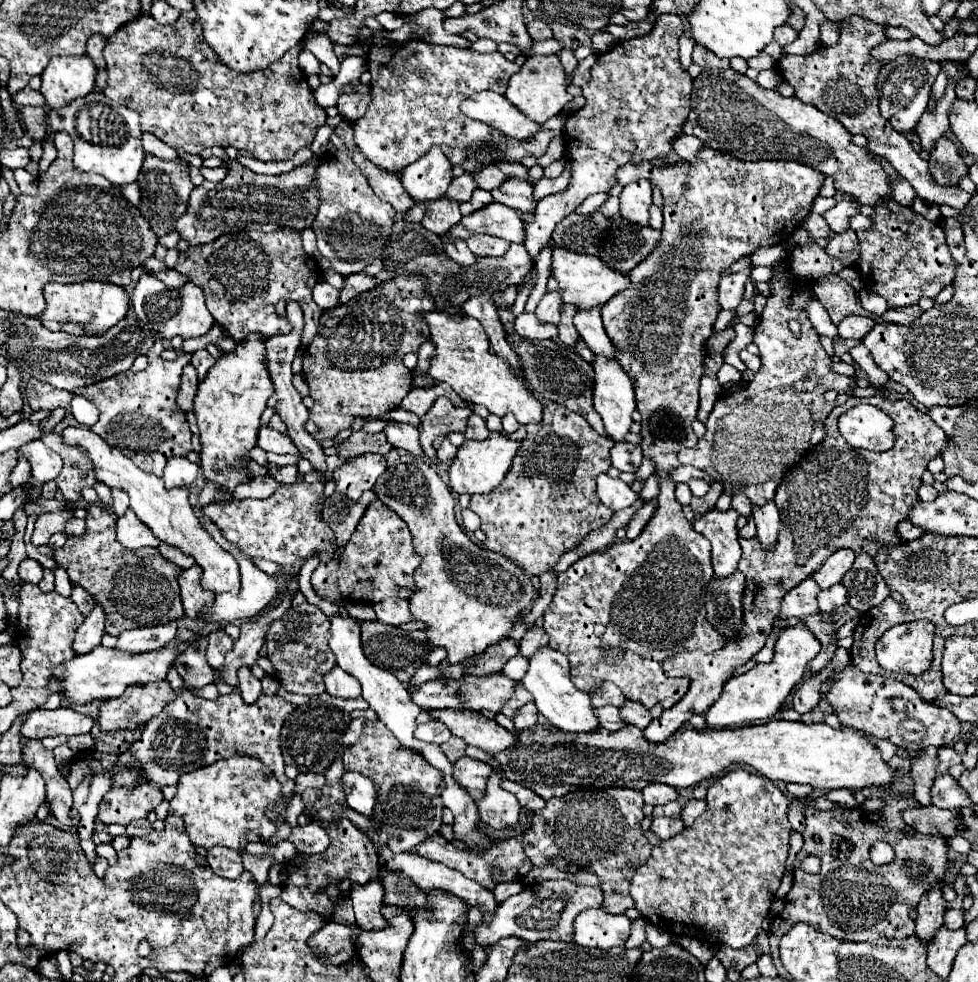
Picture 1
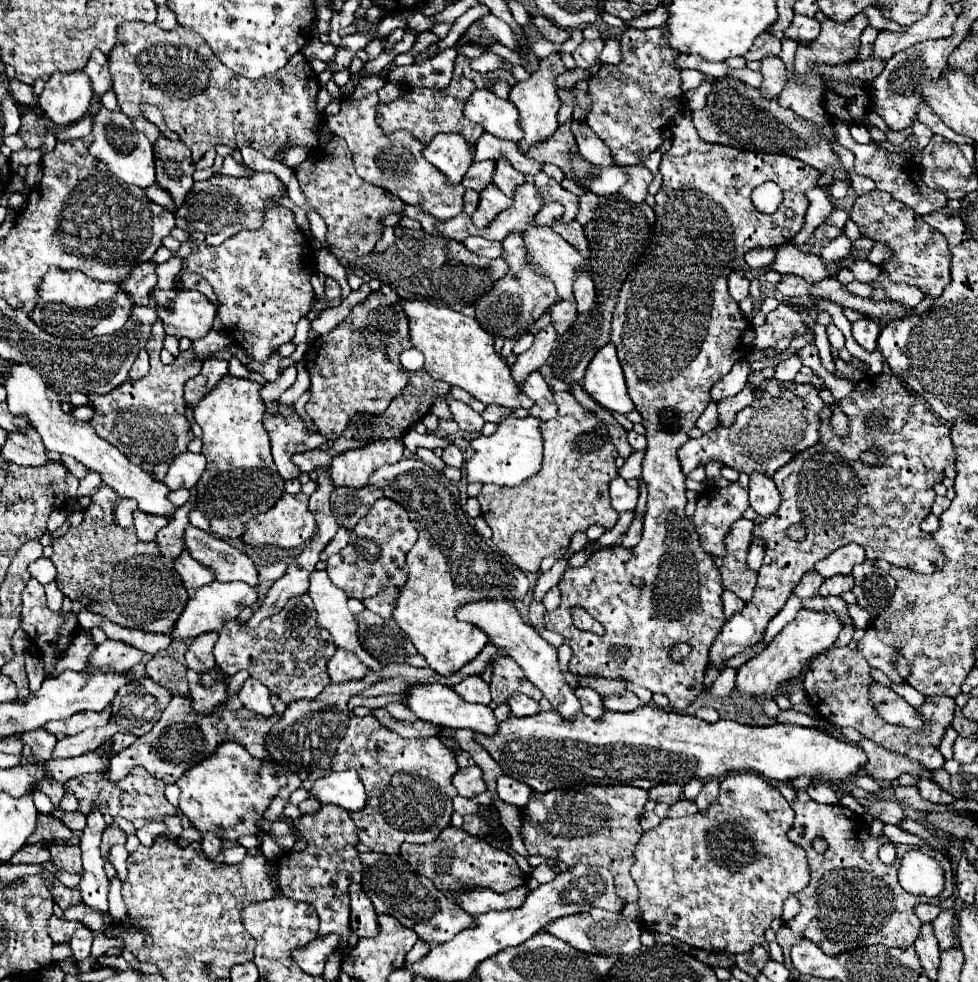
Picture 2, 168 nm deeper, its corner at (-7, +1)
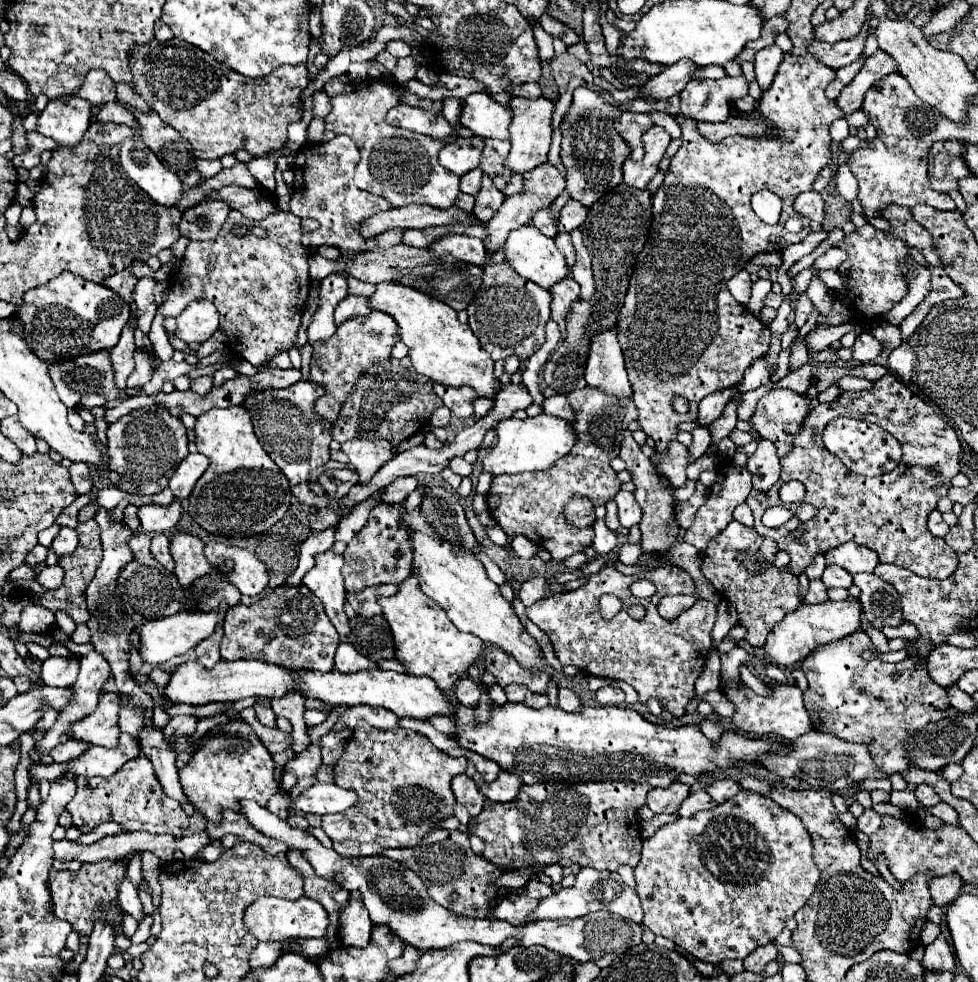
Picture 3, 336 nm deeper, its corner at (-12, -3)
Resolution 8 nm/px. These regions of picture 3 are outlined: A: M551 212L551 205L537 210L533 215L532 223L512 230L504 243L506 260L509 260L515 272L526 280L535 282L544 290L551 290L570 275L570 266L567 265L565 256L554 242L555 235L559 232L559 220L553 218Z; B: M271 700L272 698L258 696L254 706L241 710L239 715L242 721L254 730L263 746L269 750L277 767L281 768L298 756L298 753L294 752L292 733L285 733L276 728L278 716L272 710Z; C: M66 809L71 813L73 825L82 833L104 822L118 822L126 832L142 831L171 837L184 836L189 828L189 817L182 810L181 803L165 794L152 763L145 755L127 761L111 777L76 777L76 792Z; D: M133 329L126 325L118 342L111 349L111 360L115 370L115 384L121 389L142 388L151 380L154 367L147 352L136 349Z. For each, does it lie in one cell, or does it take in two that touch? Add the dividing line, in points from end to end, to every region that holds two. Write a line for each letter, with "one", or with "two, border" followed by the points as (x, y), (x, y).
A: two, border (532, 223), (543, 232), (553, 239)
B: two, border (251, 707), (254, 709), (255, 716), (264, 725), (275, 727)
C: one
D: two, border (136, 349), (133, 352), (133, 370), (126, 379), (126, 386)

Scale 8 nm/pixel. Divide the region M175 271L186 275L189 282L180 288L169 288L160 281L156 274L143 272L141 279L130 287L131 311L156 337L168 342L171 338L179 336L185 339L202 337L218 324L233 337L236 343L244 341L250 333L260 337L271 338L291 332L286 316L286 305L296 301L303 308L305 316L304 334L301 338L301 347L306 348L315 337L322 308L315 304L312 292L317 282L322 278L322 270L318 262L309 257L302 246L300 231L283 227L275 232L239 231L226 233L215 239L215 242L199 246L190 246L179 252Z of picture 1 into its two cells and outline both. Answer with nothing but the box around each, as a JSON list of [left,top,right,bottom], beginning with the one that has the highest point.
[[175,227,323,347],[130,271,216,342]]

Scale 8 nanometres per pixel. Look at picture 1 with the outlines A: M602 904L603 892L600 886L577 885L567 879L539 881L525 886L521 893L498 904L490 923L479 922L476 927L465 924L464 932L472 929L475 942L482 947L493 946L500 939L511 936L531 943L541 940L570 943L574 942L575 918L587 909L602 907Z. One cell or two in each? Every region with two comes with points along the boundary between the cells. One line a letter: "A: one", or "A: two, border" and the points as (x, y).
A: one

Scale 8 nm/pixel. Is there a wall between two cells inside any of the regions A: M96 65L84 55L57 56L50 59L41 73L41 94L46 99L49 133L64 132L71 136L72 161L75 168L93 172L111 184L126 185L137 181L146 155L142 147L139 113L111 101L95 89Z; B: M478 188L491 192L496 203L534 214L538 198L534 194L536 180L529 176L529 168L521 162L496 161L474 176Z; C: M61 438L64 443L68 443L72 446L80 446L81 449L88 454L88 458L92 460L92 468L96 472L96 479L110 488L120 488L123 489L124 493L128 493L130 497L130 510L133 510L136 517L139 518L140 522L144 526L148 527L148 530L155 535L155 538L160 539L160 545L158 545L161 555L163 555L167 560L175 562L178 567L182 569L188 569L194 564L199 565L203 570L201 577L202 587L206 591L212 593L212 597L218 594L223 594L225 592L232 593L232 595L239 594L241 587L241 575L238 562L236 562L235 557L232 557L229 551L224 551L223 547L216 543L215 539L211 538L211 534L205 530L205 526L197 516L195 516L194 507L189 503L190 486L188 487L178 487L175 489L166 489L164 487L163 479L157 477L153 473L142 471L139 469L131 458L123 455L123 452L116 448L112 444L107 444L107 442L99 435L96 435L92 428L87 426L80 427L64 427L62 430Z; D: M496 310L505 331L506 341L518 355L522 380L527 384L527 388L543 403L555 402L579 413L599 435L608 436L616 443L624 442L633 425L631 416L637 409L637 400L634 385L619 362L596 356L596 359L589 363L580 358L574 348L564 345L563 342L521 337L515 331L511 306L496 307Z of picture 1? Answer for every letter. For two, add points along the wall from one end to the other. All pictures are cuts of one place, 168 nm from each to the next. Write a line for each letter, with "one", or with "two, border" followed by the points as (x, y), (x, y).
A: two, border (95, 90), (93, 89), (84, 96), (75, 98), (64, 106), (49, 107), (47, 109)
B: two, border (534, 185), (526, 180), (510, 177), (491, 191)
C: two, border (160, 542), (176, 545), (196, 563)
D: two, border (592, 363), (592, 404), (602, 422), (606, 435)

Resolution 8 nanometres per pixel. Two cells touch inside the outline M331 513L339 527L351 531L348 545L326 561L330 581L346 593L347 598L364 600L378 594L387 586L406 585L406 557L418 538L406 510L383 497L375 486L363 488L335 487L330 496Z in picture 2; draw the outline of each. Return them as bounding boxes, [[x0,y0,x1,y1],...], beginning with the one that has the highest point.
[[329,486,383,531],[326,498,418,600]]

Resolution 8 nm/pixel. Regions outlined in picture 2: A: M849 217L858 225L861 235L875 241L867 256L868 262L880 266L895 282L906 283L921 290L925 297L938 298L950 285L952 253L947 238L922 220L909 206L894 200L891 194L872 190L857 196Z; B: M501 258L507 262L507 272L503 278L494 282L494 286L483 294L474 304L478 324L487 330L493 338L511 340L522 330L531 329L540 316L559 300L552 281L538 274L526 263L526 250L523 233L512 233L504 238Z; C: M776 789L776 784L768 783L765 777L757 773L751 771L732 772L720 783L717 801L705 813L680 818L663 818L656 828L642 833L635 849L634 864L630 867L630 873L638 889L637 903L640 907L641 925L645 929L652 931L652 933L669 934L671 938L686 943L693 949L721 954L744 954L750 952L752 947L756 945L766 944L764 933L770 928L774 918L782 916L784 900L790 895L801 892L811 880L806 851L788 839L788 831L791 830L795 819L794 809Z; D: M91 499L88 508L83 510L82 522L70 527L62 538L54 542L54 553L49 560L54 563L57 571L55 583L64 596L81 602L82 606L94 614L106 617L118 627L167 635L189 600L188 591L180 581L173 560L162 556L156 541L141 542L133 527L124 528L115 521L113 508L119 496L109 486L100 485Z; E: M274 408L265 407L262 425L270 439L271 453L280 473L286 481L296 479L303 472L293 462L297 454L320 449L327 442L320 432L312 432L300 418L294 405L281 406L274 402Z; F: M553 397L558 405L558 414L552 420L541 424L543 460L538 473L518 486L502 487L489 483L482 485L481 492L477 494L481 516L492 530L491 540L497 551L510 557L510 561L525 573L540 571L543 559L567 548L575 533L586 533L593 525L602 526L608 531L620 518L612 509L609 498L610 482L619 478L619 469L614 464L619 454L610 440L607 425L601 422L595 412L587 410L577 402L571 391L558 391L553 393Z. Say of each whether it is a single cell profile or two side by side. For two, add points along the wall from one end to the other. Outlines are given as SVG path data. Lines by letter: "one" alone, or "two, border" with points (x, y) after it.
A: two, border (875, 241), (882, 241), (892, 251), (890, 258), (881, 266)
B: one
C: one
D: one
E: one
F: one

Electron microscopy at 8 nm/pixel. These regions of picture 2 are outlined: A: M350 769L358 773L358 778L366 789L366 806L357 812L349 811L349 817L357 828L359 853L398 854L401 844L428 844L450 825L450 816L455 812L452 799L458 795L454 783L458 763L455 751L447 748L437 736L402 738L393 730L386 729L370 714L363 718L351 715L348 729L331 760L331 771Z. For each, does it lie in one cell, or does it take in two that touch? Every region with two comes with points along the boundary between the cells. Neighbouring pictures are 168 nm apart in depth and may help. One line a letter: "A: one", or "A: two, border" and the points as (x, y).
A: one

